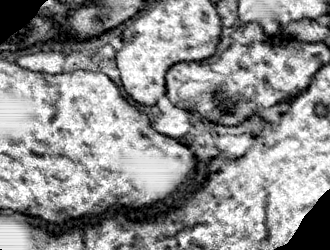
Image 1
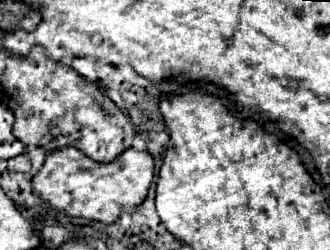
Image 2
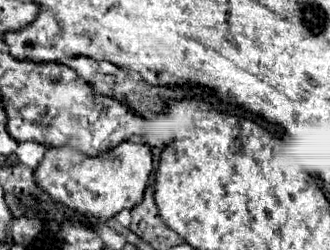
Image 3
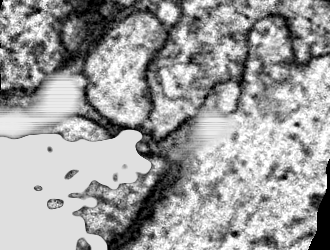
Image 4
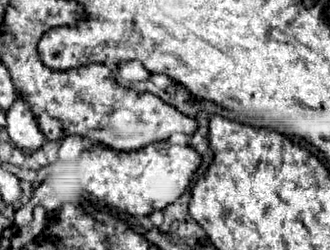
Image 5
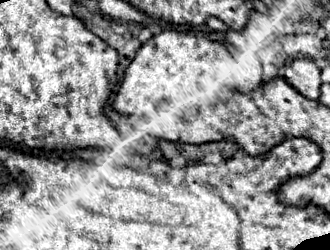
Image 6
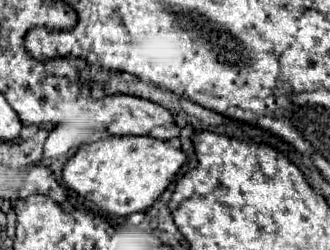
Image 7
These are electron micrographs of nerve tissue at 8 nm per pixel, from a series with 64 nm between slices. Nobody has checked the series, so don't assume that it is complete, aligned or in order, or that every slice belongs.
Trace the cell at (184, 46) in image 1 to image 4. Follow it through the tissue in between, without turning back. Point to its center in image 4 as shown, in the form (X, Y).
(116, 71)

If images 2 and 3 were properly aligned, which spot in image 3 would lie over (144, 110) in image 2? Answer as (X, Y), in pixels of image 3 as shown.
(138, 102)

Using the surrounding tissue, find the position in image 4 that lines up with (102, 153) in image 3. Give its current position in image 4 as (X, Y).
(149, 77)

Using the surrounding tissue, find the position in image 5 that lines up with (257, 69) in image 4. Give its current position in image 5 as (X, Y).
(92, 48)

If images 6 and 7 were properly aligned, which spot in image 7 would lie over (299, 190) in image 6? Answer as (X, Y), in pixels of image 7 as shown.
(53, 11)

